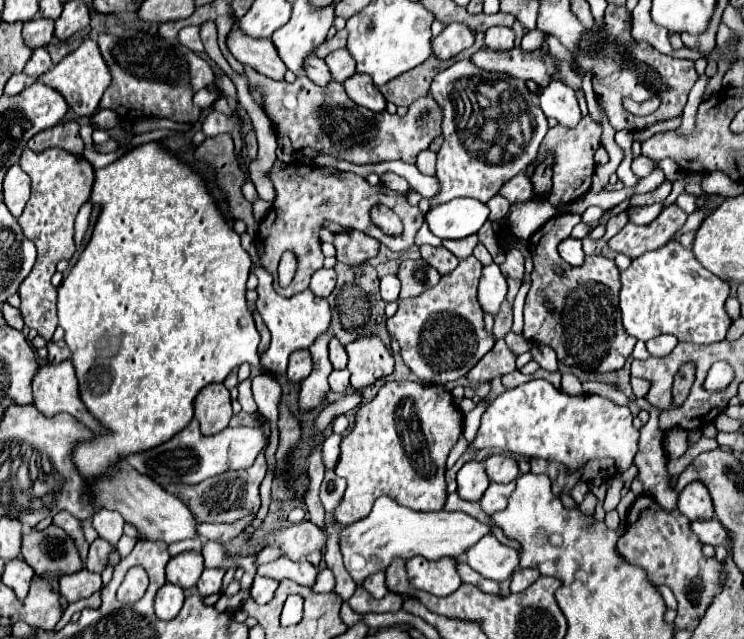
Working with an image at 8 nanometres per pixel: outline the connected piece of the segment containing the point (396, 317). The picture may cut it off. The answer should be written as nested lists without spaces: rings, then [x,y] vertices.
[[[462,259],[454,271],[440,277],[436,287],[412,299],[398,299],[398,311],[386,321],[386,329],[400,343],[404,363],[420,381],[440,385],[456,381],[494,345],[494,337],[484,331],[484,313],[476,301],[480,271],[478,259]]]

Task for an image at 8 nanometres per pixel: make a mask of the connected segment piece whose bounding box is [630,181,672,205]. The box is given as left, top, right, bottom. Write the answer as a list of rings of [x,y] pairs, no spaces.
[[[664,181],[658,189],[654,189],[654,191],[650,191],[650,193],[634,195],[634,197],[630,199],[630,205],[650,205],[650,203],[660,203],[660,201],[664,201],[664,199],[668,197],[670,189],[672,189],[672,183],[670,183],[670,181]]]

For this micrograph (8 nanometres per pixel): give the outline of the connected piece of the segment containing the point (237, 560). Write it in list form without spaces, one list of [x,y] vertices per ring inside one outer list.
[[[206,541],[204,549],[202,549],[202,557],[208,569],[230,569],[230,567],[242,567],[244,574],[240,579],[241,590],[248,591],[250,583],[256,575],[256,567],[254,567],[254,557],[242,557],[242,555],[228,555],[224,545],[216,543],[216,541]]]

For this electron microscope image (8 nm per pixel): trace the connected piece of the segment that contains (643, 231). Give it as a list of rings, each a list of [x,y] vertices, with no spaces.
[[[678,205],[666,207],[650,225],[626,225],[618,235],[610,239],[610,249],[624,253],[630,259],[638,259],[648,251],[656,251],[670,243],[674,235],[684,227],[688,213]]]

